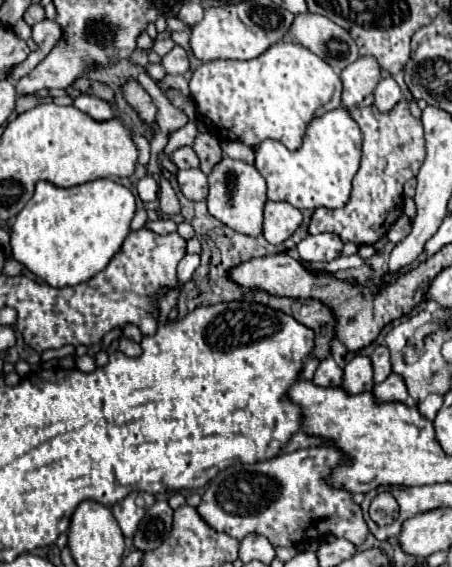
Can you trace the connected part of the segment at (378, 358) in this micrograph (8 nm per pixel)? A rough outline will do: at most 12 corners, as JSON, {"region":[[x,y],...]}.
{"region":[[376,347],[370,355],[374,381],[392,373],[388,349]]}

